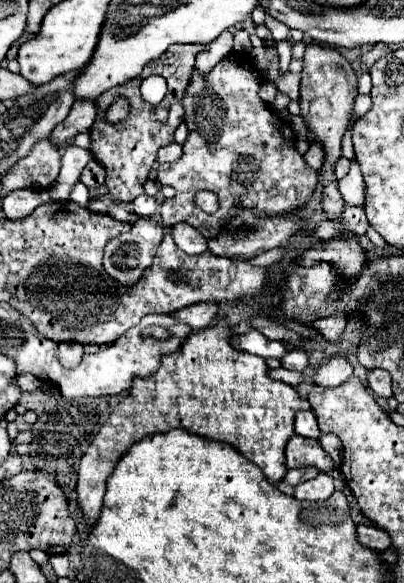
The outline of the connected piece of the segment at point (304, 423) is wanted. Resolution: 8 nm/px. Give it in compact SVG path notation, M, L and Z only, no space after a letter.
M299 411L295 417L295 433L301 437L311 437L311 439L319 439L321 431L315 419L313 411Z

